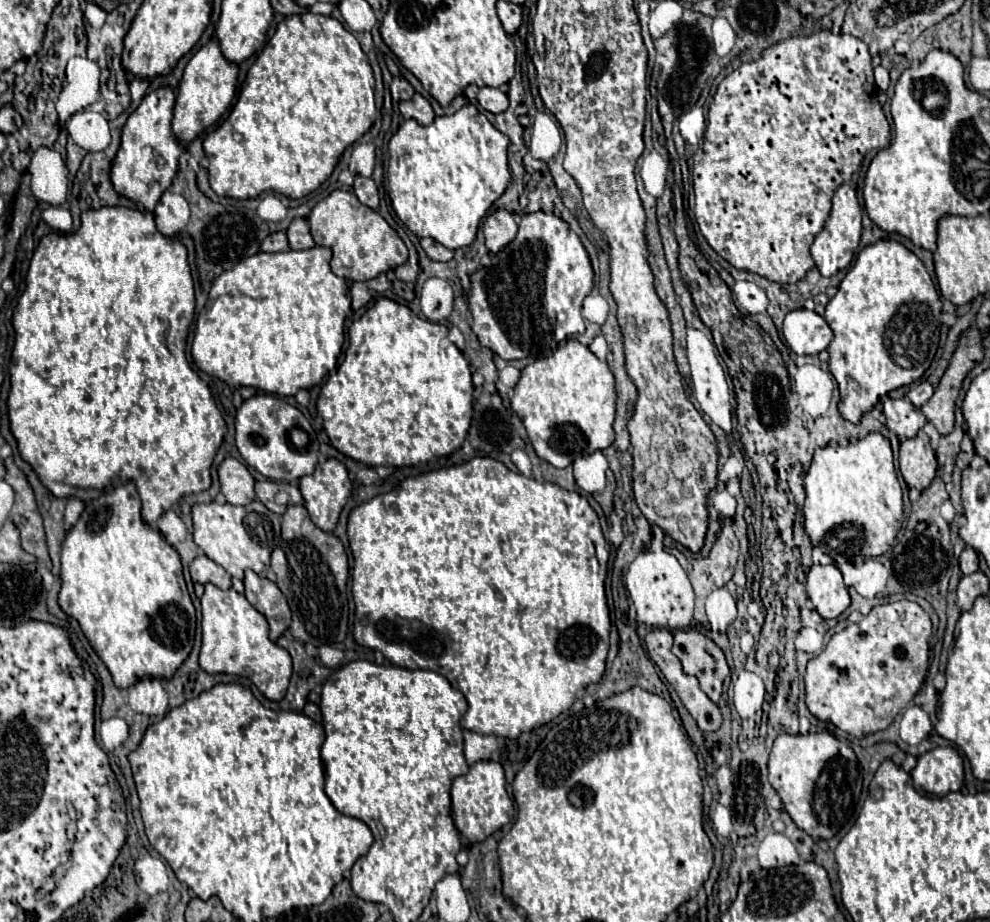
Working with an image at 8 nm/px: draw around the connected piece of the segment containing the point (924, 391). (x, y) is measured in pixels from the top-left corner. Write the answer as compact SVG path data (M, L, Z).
M920 381L920 383L914 383L908 391L908 399L914 403L914 407L922 407L930 397L932 397L934 389L928 381Z

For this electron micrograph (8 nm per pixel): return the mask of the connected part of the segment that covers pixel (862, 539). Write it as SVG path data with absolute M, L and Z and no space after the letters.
M870 433L846 447L822 447L816 449L812 465L804 477L806 503L804 503L804 527L814 547L820 547L836 563L858 561L866 557L878 557L886 553L902 527L902 489L892 463L890 441L880 433Z

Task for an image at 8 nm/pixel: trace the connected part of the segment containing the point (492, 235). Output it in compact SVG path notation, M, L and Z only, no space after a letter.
M496 209L484 221L484 237L490 253L498 253L516 235L516 221L510 211Z

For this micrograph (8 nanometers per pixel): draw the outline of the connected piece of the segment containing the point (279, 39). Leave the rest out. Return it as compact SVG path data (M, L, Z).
M312 11L306 13L298 13L298 15L290 15L284 21L278 23L276 33L270 37L270 41L264 45L262 53L258 55L258 59L254 61L254 65L248 69L246 81L242 85L242 91L238 95L236 105L232 107L228 119L204 139L204 151L206 157L210 161L210 185L212 189L222 195L222 197L234 197L234 199L250 199L250 197L258 197L262 191L278 191L290 199L300 199L308 193L312 193L314 189L318 189L334 171L340 155L344 153L344 149L348 145L352 145L356 139L360 139L374 123L376 119L376 107L374 107L374 75L372 69L368 65L368 57L364 55L364 51L360 49L360 43L356 41L356 37L346 31L342 27L342 23L334 17L326 17L326 15L316 15Z

